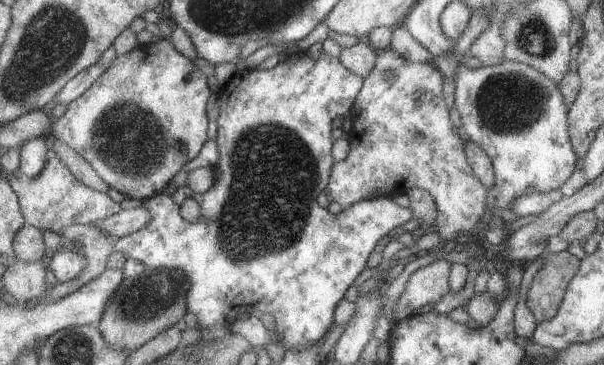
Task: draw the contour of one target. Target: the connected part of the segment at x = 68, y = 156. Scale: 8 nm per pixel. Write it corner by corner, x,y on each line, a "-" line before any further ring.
51,141
52,150
54,153
60,156
60,159
63,159
74,172
74,175
86,183
88,187
92,189
98,189
98,191
104,191
108,193
110,191
111,185
108,185
100,174
94,169
94,166
82,157
77,151
74,151
72,147
69,147
68,143
62,143
62,141

